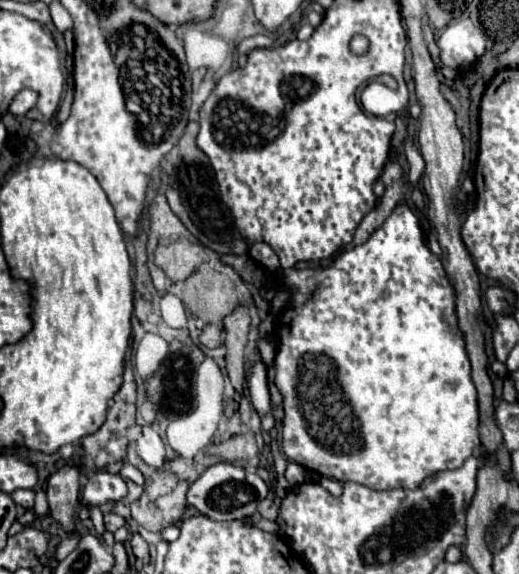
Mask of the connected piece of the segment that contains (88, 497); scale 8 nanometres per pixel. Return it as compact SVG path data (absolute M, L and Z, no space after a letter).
M96 471L88 479L84 491L82 491L82 501L80 501L80 519L88 519L90 507L114 503L126 497L126 481L118 473L108 473L108 471Z

